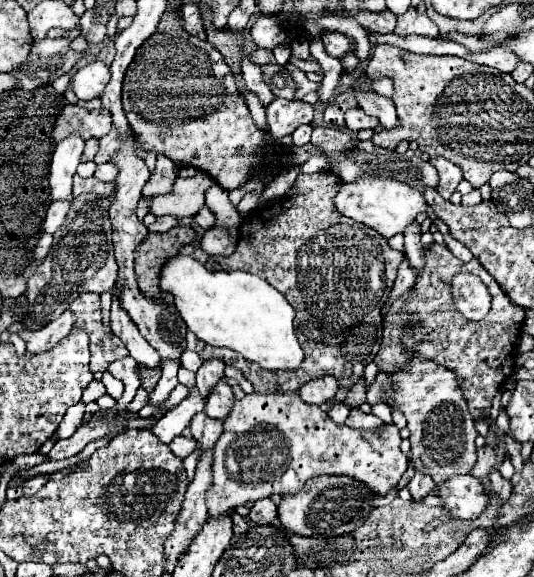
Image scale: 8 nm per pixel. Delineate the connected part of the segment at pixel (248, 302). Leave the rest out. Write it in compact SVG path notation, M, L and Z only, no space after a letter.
M176 255L170 263L164 265L160 287L164 291L170 291L174 295L174 305L178 313L182 315L188 329L206 345L214 347L226 347L236 353L240 353L244 359L258 363L262 369L278 371L278 369L298 369L304 361L304 351L294 335L294 309L288 303L288 299L274 289L270 283L266 283L262 277L252 275L248 271L208 271L202 263L198 263L194 257Z

